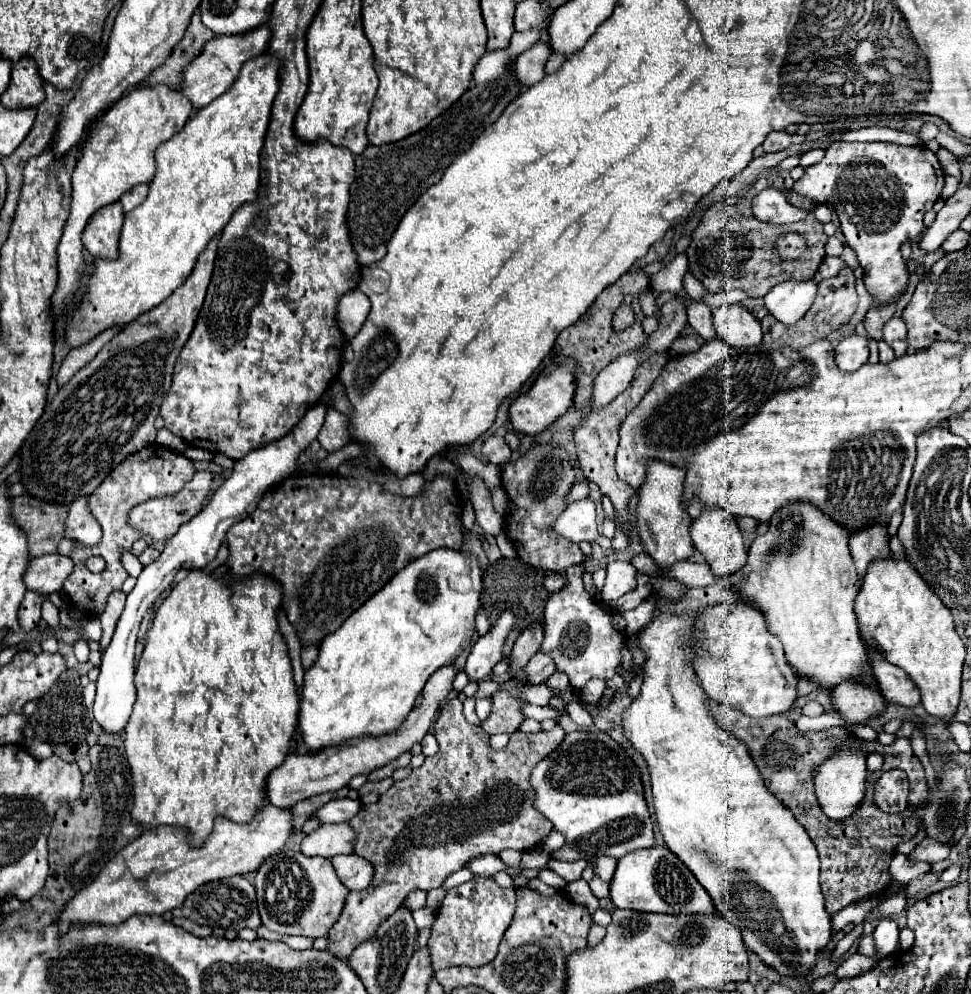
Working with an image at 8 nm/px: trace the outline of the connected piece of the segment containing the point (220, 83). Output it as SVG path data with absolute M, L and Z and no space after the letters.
M260 25L258 29L252 29L250 33L214 37L212 41L208 41L204 45L204 51L192 63L186 65L182 91L186 91L186 95L194 107L206 107L210 101L214 101L226 89L230 89L230 85L236 81L242 65L248 59L266 53L268 41L270 41L270 27L268 25Z

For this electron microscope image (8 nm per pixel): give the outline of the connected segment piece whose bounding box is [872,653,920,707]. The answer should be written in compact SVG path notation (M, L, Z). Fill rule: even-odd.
M872 653L872 667L874 667L874 677L884 693L884 699L890 705L916 707L920 703L920 691L916 683L906 675L906 671L882 661L878 653Z

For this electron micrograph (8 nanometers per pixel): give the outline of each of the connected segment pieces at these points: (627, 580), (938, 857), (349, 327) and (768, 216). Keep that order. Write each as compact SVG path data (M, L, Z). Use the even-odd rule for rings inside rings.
M612 561L606 569L606 583L602 587L602 599L612 601L636 589L636 567L628 561Z
M922 839L922 843L916 845L916 849L910 853L912 861L924 861L924 863L936 863L946 859L950 853L950 845L942 845L932 839Z
M352 289L350 293L338 299L336 321L338 329L346 339L352 339L358 333L358 329L364 325L368 317L368 311L370 311L370 299L360 289Z
M770 189L760 191L752 199L752 215L762 221L762 223L774 223L774 225L784 225L784 223L794 223L802 221L806 217L806 211L797 207L792 207L786 199L784 193Z

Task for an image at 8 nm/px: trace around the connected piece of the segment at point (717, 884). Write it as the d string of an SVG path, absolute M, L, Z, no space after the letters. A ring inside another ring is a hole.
M656 611L652 623L642 629L640 647L646 653L646 663L642 665L644 683L642 683L640 695L626 709L626 713L622 717L622 727L626 731L626 737L642 753L642 757L646 759L646 763L650 767L656 819L658 819L658 827L662 831L662 837L664 837L668 849L686 863L686 867L694 873L694 877L700 881L700 885L710 893L710 897L712 897L714 905L718 907L718 911L724 917L728 917L734 925L740 927L740 933L744 937L746 947L750 951L754 951L762 959L764 965L768 965L770 969L778 971L784 977L798 977L798 973L802 975L802 973L806 973L806 969L812 971L816 967L818 955L826 949L826 945L832 939L832 915L824 907L824 895L822 895L822 889L820 889L820 883L818 883L820 859L818 859L818 853L814 849L814 843L810 841L810 837L806 837L806 831L802 831L802 825L798 825L794 815L766 789L764 779L762 779L758 767L754 765L754 761L752 761L752 757L748 753L748 747L740 739L736 739L734 735L730 735L722 727L718 727L714 717L710 717L710 711L706 709L706 693L698 685L696 673L692 669L692 657L694 657L694 649L692 649L692 641L694 641L692 633L694 631L692 629L694 629L694 621L698 621L698 611L684 613L684 615L666 615L662 611Z

